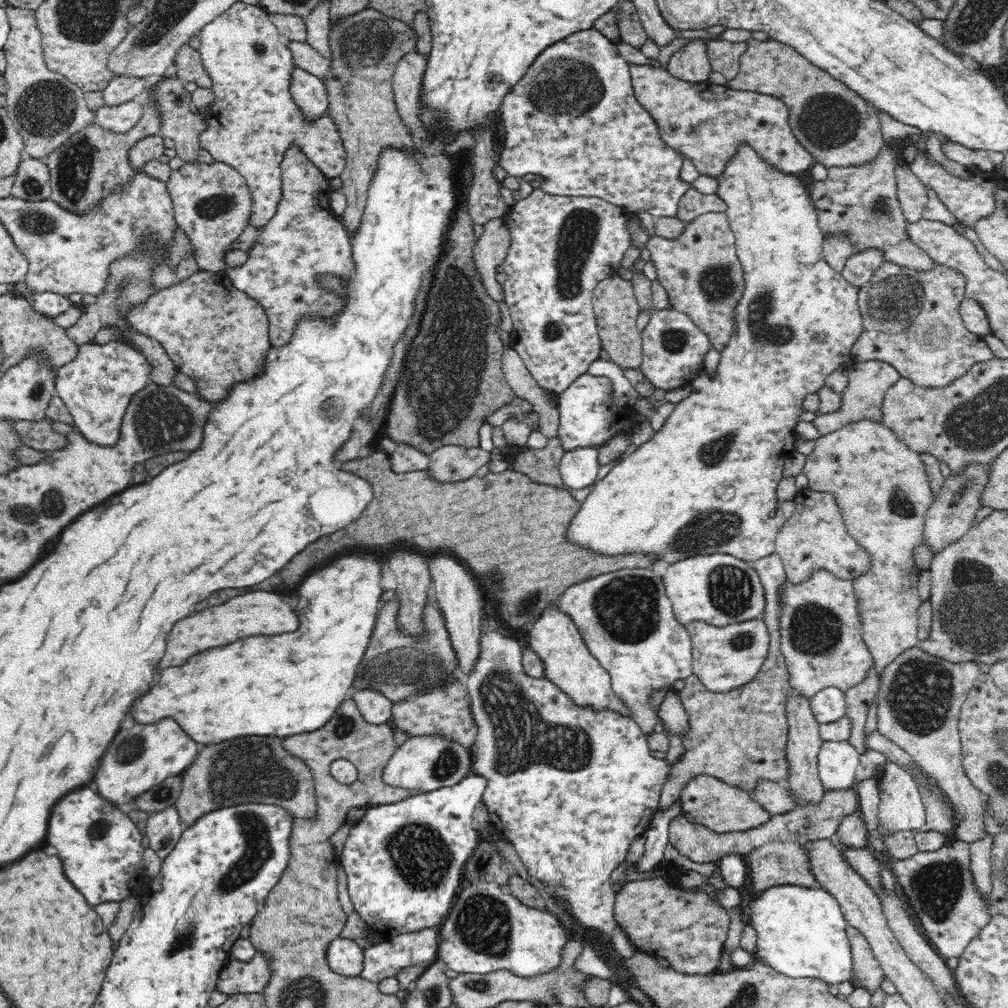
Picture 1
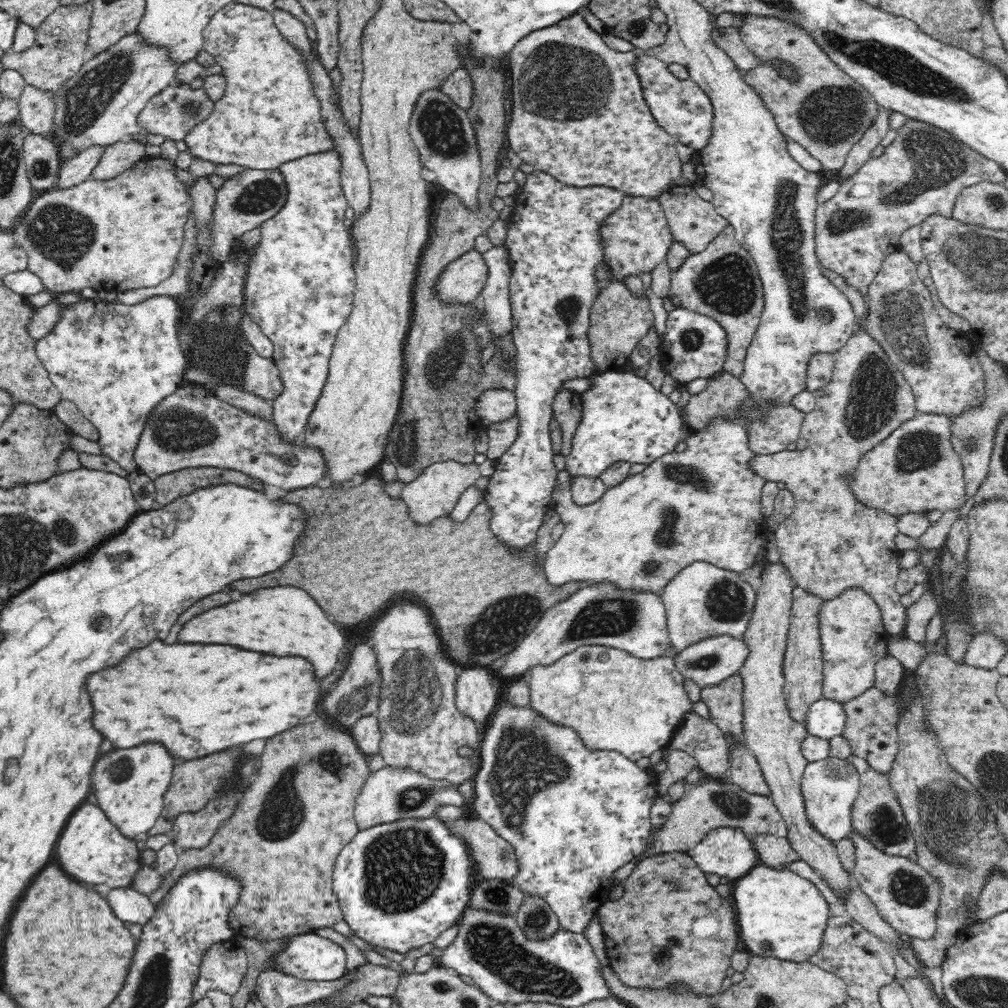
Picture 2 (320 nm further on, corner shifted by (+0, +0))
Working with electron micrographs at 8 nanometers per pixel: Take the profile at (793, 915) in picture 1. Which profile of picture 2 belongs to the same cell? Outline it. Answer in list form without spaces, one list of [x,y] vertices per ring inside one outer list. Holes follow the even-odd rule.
[[[760,863],[735,881],[732,895],[740,936],[752,954],[797,963],[808,962],[819,954],[831,918],[830,909],[808,879],[788,869],[778,870]]]

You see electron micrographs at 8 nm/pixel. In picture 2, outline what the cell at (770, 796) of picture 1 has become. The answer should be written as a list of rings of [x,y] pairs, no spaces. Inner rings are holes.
[[[734,747],[729,752],[730,780],[750,794],[769,796],[770,787],[765,781],[757,758],[744,747]]]

